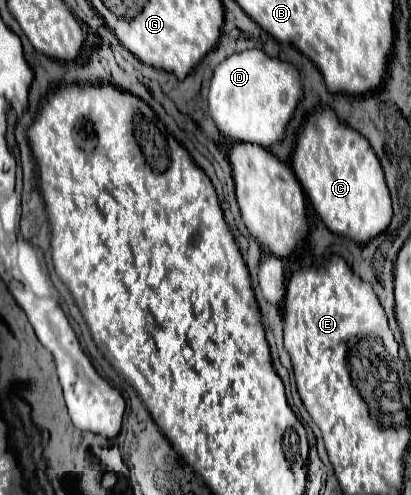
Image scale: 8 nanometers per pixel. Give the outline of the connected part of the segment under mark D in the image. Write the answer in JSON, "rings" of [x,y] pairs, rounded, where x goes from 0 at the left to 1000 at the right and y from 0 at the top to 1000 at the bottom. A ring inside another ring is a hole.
{"rings":[[[611,99],[572,107],[528,131],[504,200],[513,236],[543,277],[655,301],[689,281],[693,257],[732,192],[727,147],[718,135],[684,119],[650,115],[630,99]]]}

